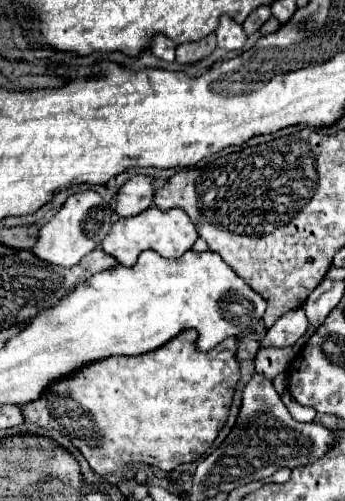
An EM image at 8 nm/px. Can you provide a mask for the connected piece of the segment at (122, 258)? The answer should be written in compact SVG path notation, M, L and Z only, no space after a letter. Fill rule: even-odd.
M151 207L151 209L143 211L141 215L117 219L113 223L111 231L105 235L101 249L105 253L109 253L111 257L115 257L117 263L131 267L131 263L135 263L139 253L145 251L145 249L155 249L163 257L181 257L185 251L189 251L193 247L193 243L197 239L199 239L199 233L197 233L195 225L191 223L189 215L185 215L181 209L173 207L173 209L163 211L159 207Z

